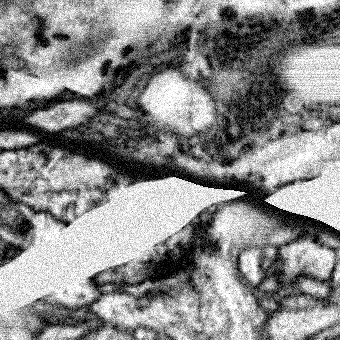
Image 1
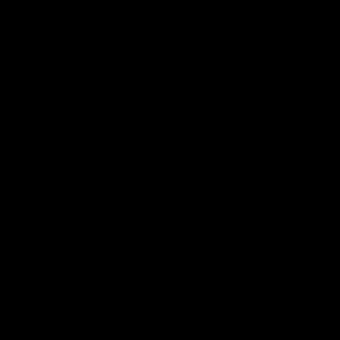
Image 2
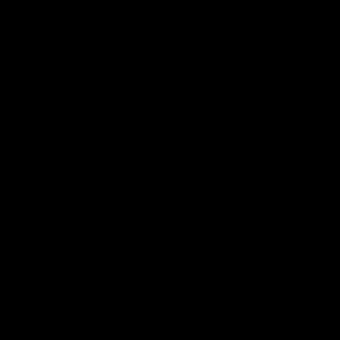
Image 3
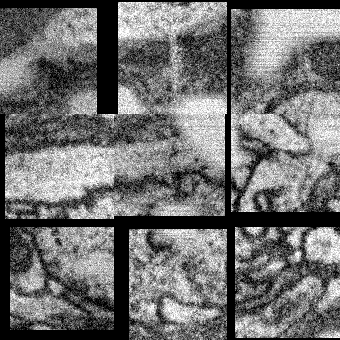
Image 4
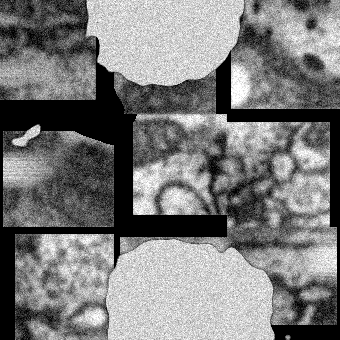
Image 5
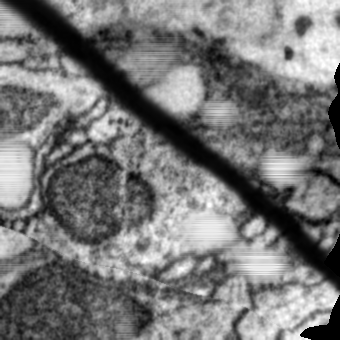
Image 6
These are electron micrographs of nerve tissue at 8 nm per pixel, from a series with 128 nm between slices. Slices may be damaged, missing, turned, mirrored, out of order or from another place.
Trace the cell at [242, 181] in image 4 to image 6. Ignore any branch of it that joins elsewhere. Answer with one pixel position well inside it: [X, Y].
[63, 150]

